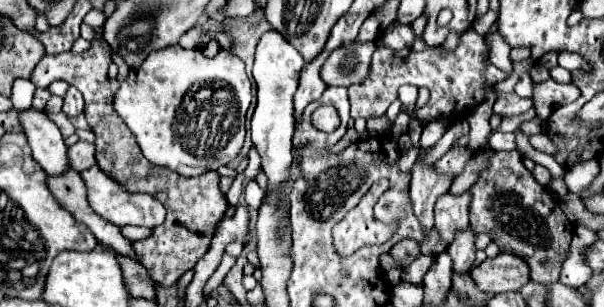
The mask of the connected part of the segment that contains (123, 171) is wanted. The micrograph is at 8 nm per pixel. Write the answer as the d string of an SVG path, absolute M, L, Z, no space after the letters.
M95 37L91 49L79 55L71 51L59 55L45 55L41 63L35 67L31 81L35 83L35 87L47 87L55 79L75 85L85 97L85 117L97 137L95 141L97 165L125 189L149 193L165 205L167 209L165 223L161 227L155 227L149 239L135 241L133 247L141 257L139 261L145 265L145 269L149 271L151 279L157 285L173 285L185 271L193 269L195 263L207 253L211 239L215 235L215 227L223 219L229 203L225 195L219 191L217 171L209 171L199 177L187 179L167 167L151 165L141 155L135 135L129 131L129 127L125 127L125 121L121 121L117 111L113 111L113 99L115 93L119 91L119 81L109 79L107 75L109 65L111 65L109 45L105 43L103 37Z

